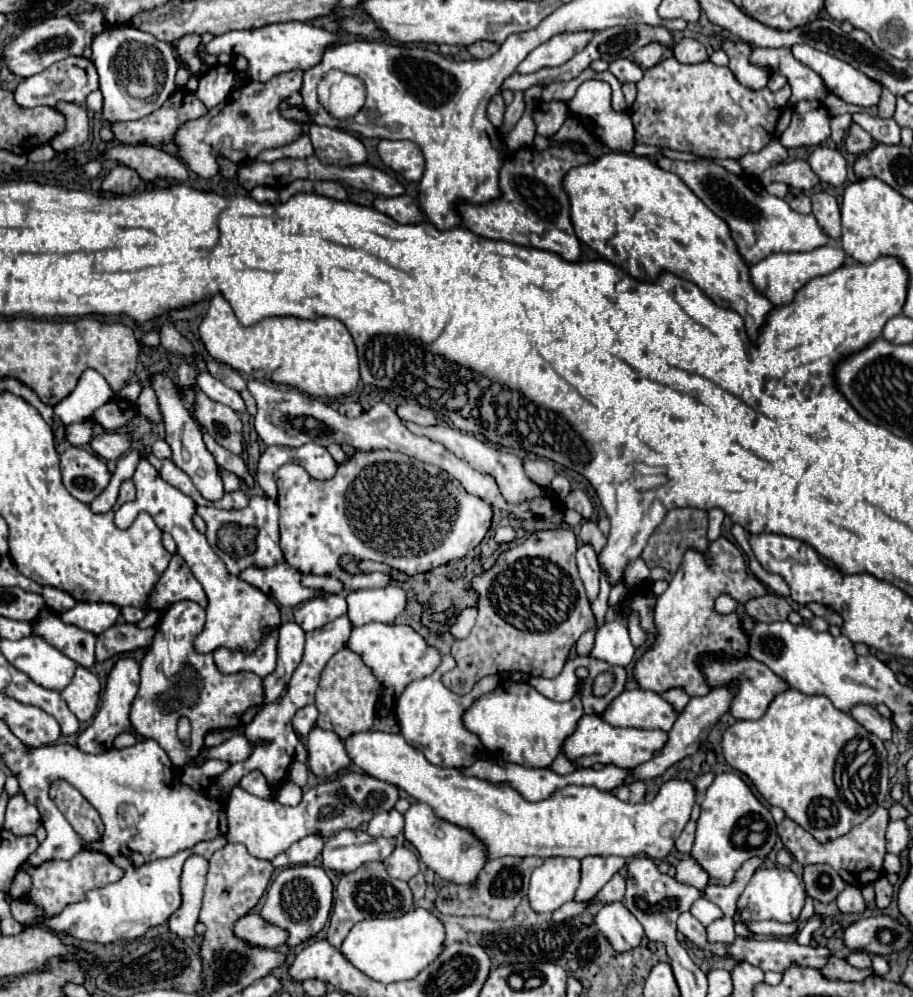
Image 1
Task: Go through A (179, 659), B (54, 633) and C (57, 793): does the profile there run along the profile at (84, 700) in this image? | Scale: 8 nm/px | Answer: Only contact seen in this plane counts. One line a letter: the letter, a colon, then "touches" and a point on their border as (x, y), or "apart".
A: apart
B: touches (84, 666)
C: apart

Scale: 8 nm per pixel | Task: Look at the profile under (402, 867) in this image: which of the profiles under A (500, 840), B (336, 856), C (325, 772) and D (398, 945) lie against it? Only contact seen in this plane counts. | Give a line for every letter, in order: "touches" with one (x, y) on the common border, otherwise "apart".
A: apart
B: touches (390, 854)
C: apart
D: apart

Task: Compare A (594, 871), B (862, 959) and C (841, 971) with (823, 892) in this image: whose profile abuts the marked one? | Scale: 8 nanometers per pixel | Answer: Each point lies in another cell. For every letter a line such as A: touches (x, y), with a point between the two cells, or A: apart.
A: apart
B: apart
C: apart

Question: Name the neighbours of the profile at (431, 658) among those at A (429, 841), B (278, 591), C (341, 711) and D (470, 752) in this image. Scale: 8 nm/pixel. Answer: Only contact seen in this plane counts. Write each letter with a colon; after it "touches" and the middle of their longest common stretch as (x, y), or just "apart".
A: apart
B: apart
C: touches (369, 668)
D: touches (416, 680)

